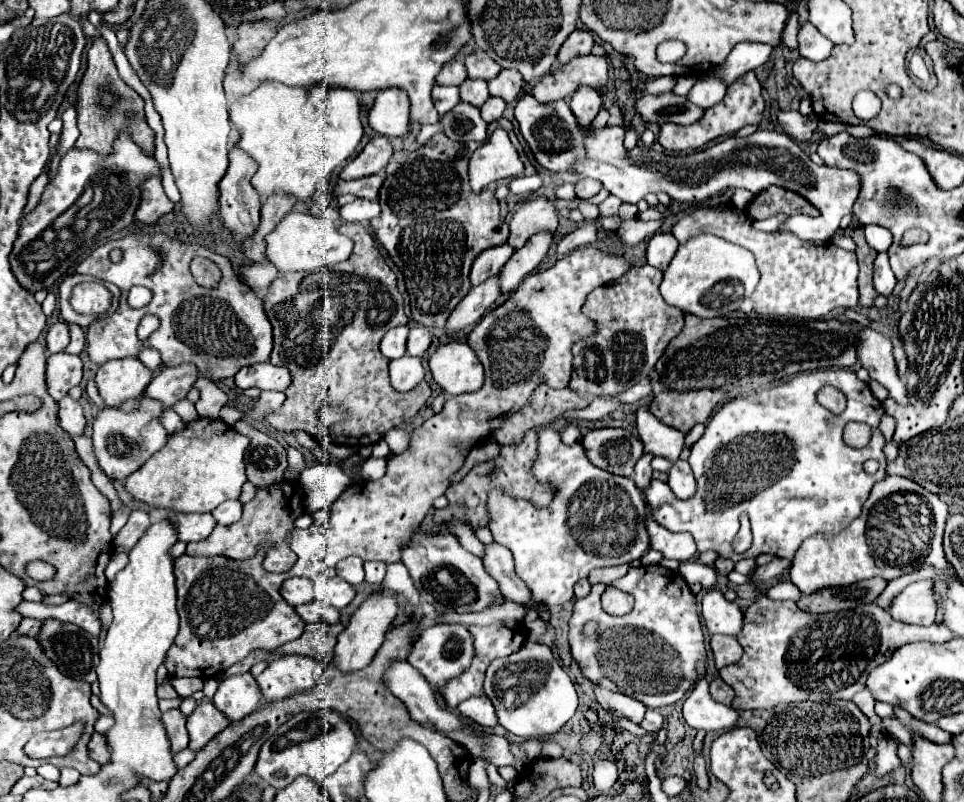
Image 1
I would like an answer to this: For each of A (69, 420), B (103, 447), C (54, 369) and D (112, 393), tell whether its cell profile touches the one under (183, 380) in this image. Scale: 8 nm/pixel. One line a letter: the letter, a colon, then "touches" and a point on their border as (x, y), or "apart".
A: apart
B: touches (156, 398)
C: apart
D: touches (148, 384)

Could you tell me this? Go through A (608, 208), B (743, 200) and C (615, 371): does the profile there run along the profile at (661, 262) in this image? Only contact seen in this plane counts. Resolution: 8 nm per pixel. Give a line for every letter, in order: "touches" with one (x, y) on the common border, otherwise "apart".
A: apart
B: apart
C: touches (654, 267)

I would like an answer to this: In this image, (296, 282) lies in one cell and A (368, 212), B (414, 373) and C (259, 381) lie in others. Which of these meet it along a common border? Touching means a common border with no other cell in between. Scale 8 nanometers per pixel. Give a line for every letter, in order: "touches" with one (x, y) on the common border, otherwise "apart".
A: touches (354, 222)
B: touches (395, 388)
C: touches (287, 370)

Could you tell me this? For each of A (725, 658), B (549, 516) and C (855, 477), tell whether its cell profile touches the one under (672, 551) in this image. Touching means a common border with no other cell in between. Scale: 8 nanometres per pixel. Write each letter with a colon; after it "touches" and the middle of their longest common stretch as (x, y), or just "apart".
A: apart
B: touches (647, 529)
C: touches (674, 531)

